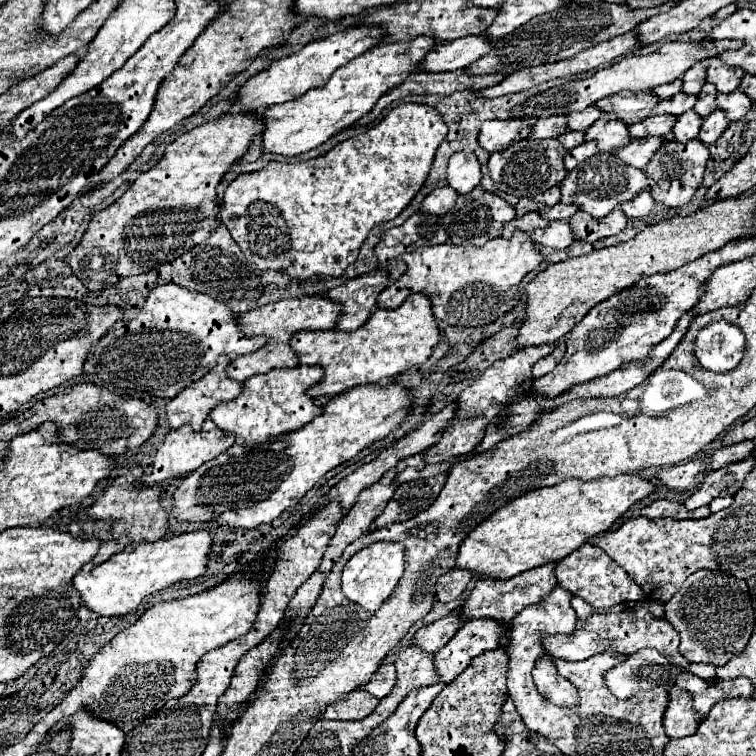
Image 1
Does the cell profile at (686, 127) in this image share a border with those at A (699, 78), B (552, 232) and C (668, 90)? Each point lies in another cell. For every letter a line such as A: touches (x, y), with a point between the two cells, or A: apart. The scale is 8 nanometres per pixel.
A: apart
B: apart
C: apart

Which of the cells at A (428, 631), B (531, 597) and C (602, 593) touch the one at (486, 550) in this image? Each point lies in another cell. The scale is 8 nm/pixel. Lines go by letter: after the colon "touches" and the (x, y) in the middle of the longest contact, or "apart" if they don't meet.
A: apart
B: touches (498, 578)
C: touches (573, 552)

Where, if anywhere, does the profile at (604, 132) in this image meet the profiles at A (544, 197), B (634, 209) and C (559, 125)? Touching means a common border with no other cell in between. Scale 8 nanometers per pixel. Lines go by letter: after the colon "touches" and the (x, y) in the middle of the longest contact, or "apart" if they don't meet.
A: apart
B: apart
C: apart

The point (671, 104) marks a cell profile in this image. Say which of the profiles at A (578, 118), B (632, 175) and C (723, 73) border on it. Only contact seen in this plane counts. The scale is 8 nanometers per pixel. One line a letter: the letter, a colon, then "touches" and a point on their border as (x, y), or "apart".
A: apart
B: apart
C: apart

